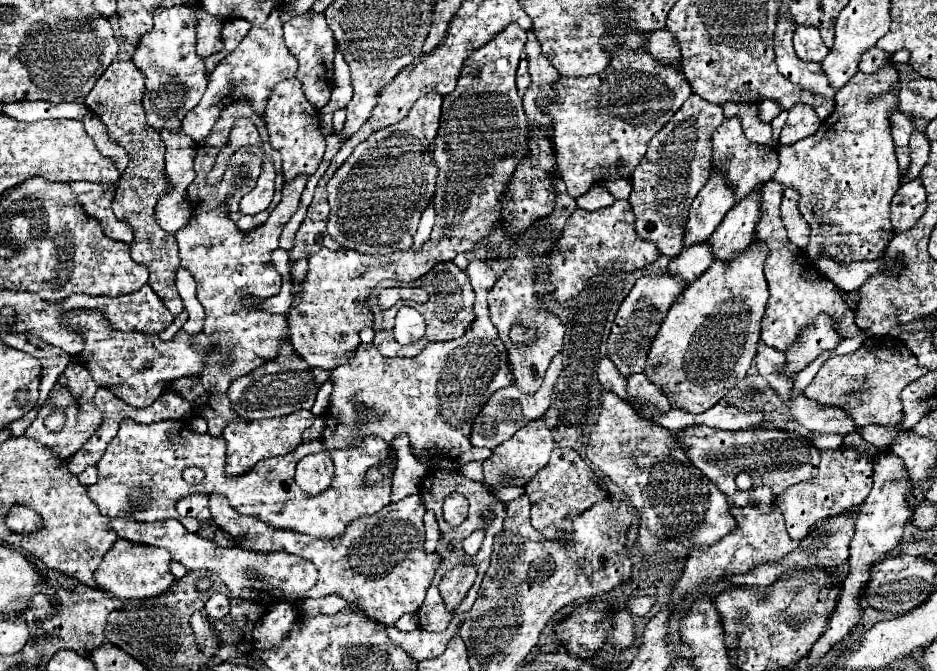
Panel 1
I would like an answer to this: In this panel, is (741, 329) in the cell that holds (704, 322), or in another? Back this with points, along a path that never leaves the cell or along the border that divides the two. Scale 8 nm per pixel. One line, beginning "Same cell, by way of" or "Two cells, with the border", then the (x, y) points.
Same cell, by way of (724, 323)

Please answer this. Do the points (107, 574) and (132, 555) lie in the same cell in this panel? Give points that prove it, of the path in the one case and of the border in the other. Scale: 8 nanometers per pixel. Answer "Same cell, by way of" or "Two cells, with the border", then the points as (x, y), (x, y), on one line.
Same cell, by way of (118, 565)

